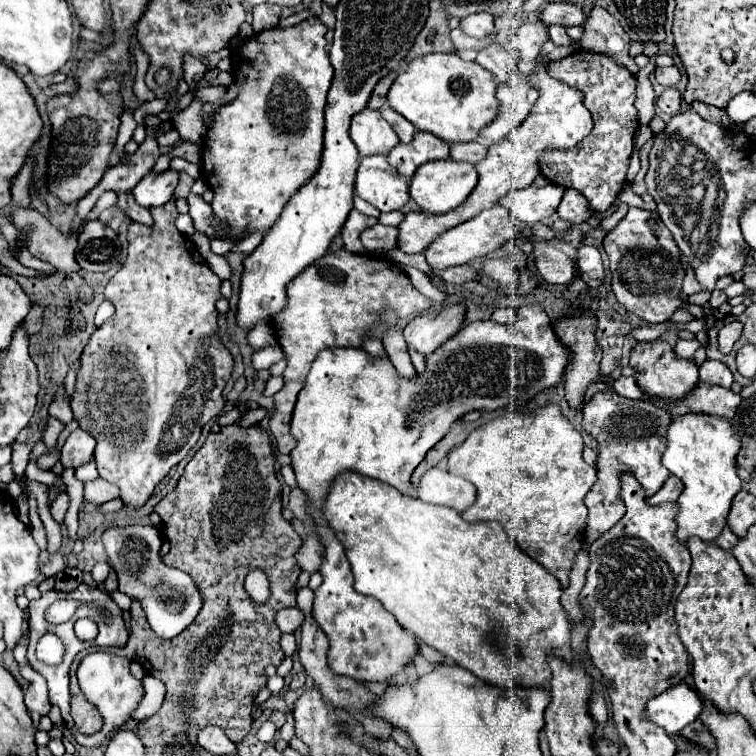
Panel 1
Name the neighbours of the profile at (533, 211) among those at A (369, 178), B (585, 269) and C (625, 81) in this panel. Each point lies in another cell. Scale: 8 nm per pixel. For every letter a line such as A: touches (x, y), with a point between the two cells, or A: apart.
A: apart
B: apart
C: touches (557, 184)

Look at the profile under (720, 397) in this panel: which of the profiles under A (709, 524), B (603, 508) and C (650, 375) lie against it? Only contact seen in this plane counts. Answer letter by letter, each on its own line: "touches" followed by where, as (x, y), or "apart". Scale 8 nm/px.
A: touches (702, 413)
B: touches (668, 412)
C: touches (685, 396)

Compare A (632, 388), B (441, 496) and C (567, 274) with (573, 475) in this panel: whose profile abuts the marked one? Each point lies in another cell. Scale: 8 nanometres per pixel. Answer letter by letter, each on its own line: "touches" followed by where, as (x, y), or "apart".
A: apart
B: touches (466, 480)
C: apart

